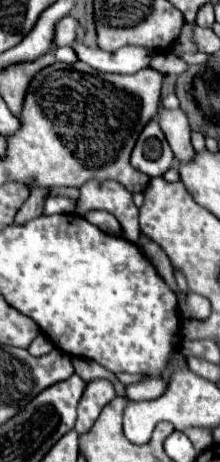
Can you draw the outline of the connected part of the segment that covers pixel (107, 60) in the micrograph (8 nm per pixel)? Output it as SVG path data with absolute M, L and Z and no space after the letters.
M73 43L73 49L77 53L77 59L91 65L93 69L99 69L103 73L129 73L129 75L149 67L153 55L153 51L147 51L143 47L131 47L131 45L111 53L87 47L83 43Z

